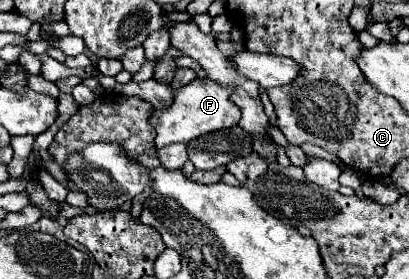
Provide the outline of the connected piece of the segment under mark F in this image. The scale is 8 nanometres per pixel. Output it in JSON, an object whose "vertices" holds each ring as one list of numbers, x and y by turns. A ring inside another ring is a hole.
{"vertices":[[195,78,191,84,177,90,175,102,167,110,153,110,151,114,151,126,157,132,157,148,163,148,173,142,189,142,197,136,237,126,241,110,231,102,233,90,233,86,221,86,219,82,213,82,209,78]]}

